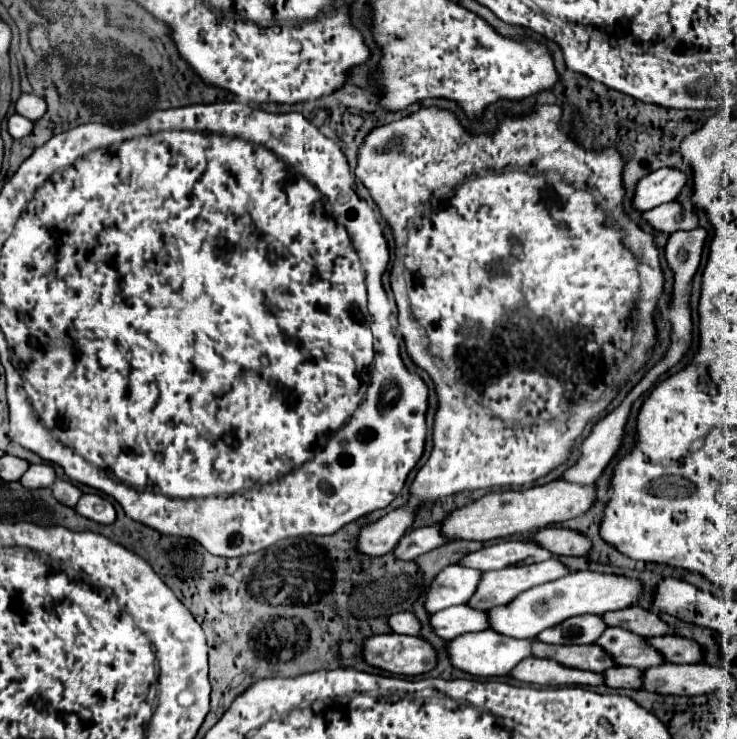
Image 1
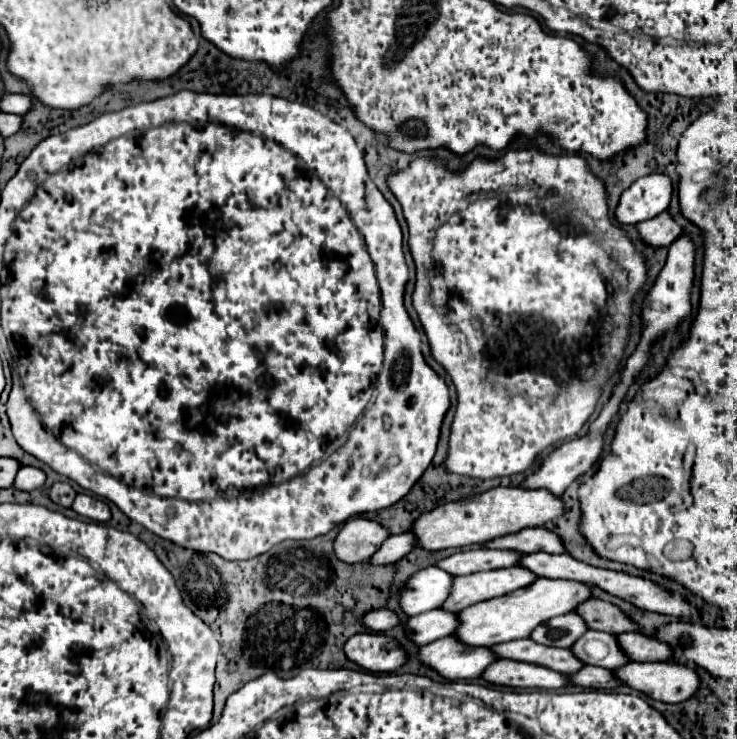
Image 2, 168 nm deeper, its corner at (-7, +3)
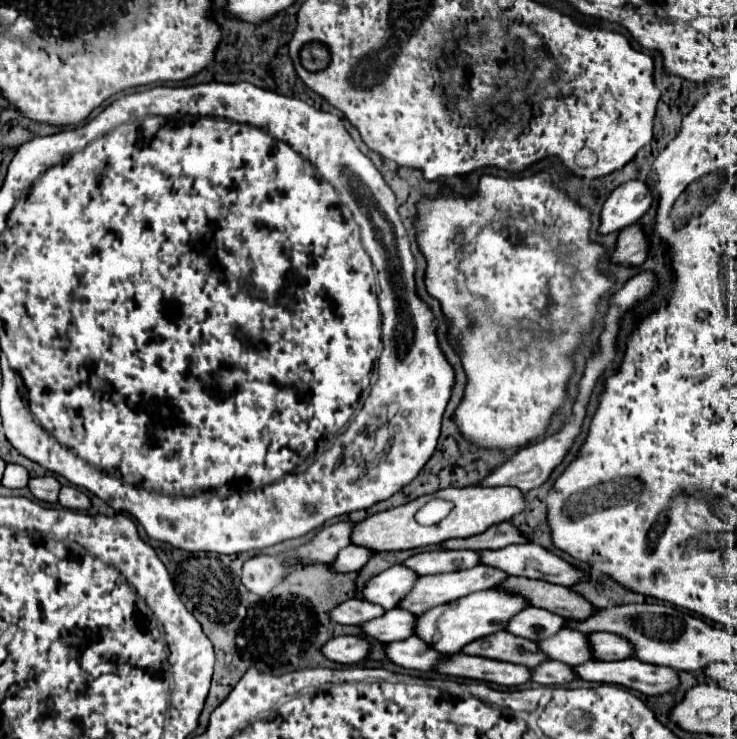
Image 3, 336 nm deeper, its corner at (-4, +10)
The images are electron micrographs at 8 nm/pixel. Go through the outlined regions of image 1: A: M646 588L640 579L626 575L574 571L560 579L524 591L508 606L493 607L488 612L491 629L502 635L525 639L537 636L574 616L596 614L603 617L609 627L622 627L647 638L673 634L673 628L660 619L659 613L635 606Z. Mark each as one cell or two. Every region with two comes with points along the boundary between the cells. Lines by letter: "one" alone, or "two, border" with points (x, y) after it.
A: two, border (634, 606), (609, 610), (601, 616)

